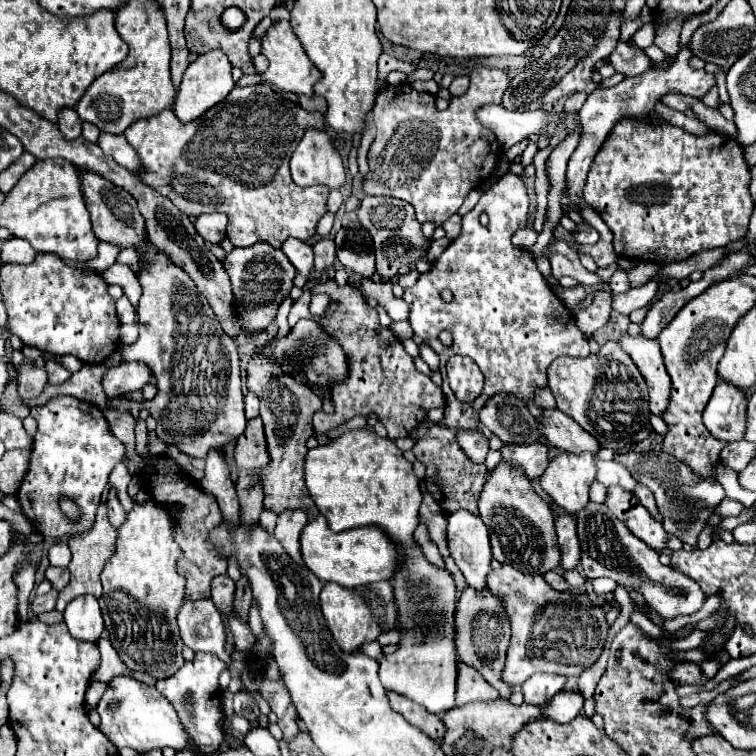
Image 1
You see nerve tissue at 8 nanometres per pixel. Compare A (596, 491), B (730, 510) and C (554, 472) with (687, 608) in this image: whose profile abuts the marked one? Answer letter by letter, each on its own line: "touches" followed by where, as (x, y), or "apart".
A: touches (596, 503)
B: apart
C: touches (581, 507)

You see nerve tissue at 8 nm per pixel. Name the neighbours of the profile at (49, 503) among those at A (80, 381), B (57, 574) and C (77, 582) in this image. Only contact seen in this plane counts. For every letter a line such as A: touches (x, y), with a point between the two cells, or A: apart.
A: touches (78, 400)
B: apart
C: touches (93, 524)

